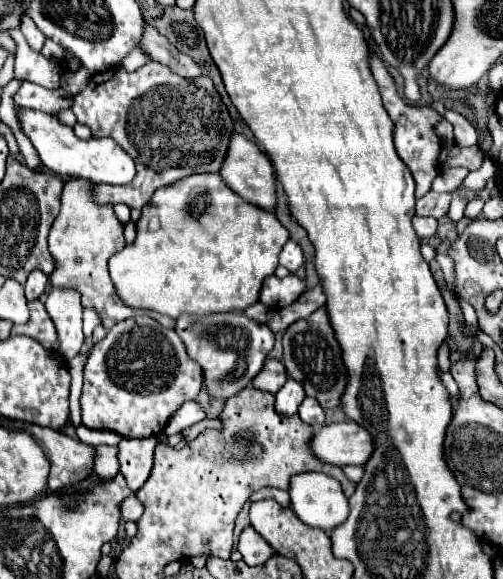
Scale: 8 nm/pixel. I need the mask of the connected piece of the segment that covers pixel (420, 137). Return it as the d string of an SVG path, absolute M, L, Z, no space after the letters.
M377 56L371 58L371 70L373 70L375 82L377 82L379 90L381 90L383 106L389 112L391 120L395 122L395 148L397 148L397 154L407 164L407 168L411 170L413 180L415 180L415 196L421 198L431 190L431 182L433 182L433 178L437 176L437 170L439 170L441 142L439 142L437 134L433 132L433 126L441 120L441 114L437 114L433 108L427 108L427 106L411 106L411 104L407 104L405 98L399 96L393 78L389 76L389 72L385 70L383 62Z

